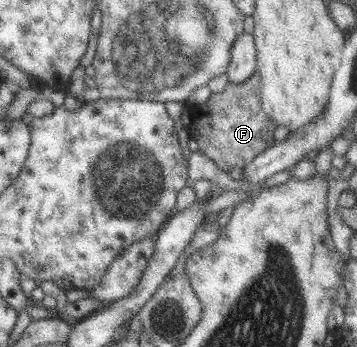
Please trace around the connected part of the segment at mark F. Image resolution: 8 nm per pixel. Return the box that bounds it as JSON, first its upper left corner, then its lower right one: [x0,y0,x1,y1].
[187,73,278,172]

